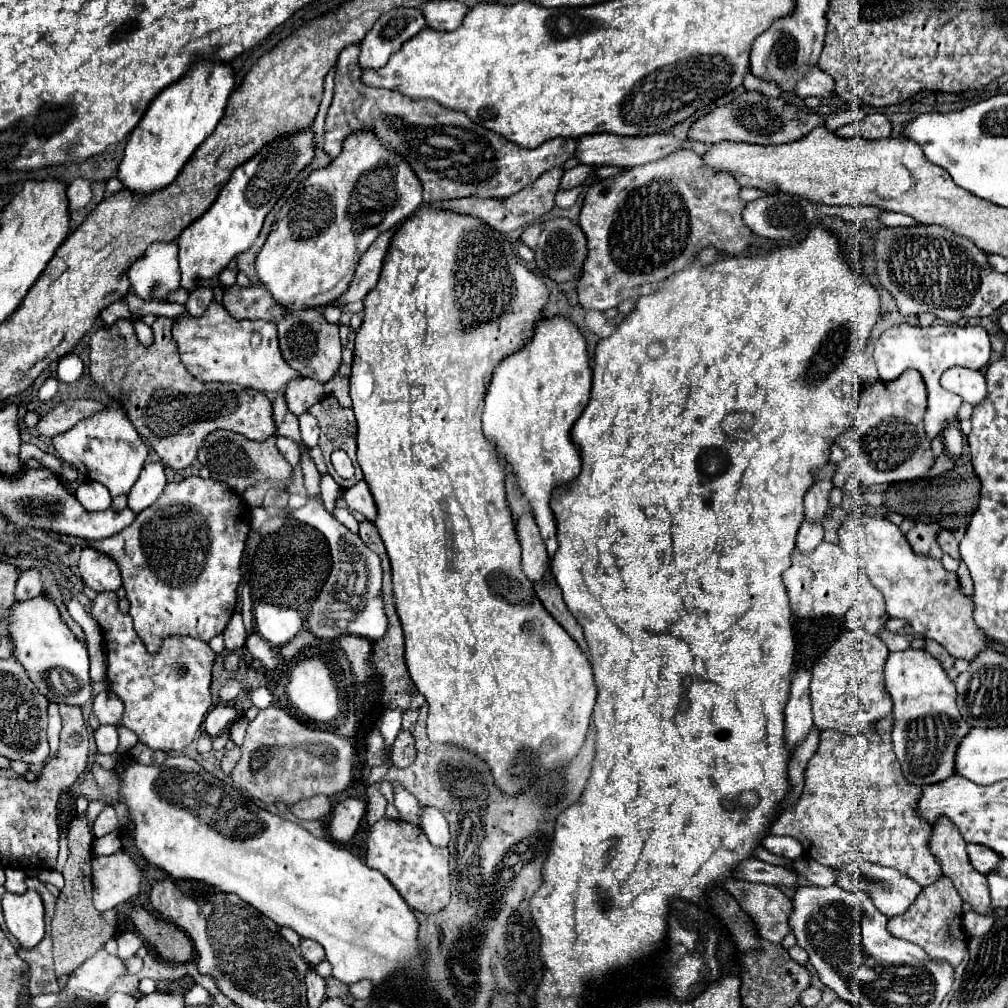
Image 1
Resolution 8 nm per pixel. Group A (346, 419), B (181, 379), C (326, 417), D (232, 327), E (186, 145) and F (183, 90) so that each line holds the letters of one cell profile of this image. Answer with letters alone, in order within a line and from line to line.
A C
B
D
E F

